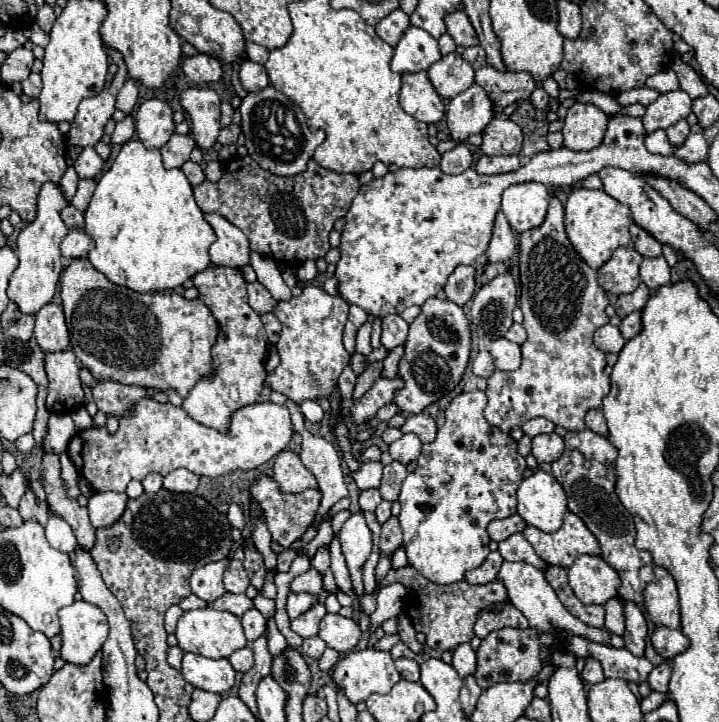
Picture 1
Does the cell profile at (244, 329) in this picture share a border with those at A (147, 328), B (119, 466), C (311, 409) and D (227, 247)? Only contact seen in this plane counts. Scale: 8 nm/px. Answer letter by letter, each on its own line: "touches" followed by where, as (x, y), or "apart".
A: touches (218, 331)
B: touches (215, 428)
C: apart
D: touches (226, 266)

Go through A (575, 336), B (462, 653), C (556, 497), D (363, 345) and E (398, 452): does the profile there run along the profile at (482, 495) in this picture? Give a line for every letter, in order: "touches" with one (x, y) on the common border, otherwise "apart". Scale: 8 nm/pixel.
A: touches (488, 421)
B: apart
C: touches (516, 494)
D: apart
E: touches (420, 453)

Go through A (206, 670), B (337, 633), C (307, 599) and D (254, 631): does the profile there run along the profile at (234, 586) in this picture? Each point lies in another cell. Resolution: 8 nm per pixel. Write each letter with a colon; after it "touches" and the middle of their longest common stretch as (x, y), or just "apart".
A: apart
B: apart
C: apart
D: apart

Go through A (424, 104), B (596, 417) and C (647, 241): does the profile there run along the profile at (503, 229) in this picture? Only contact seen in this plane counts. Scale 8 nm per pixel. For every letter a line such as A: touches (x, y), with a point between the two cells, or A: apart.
A: apart
B: apart
C: apart

